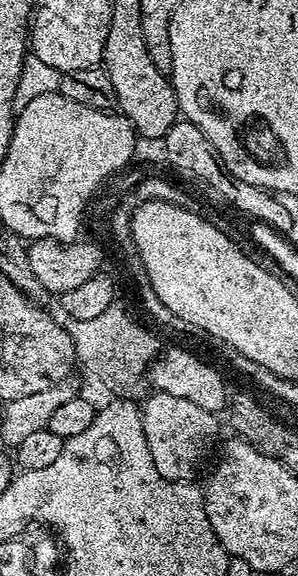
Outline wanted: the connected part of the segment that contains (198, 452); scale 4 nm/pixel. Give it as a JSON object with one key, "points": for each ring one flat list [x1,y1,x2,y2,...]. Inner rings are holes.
{"points":[[165,391,153,392,142,403,141,415,150,453,158,471,177,482,193,480,196,471,214,449,210,444,213,441,212,417,201,406,194,404,194,401,186,401,186,397,174,397]]}

